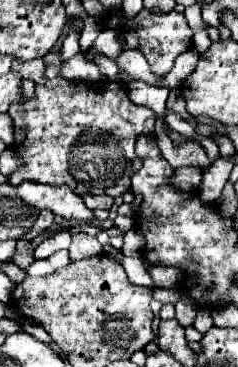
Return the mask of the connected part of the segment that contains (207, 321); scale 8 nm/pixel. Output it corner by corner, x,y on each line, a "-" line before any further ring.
199,309
193,327
195,327
197,331
201,331
201,333
207,333
207,331
213,327
213,317
211,317
211,313
209,313
207,309

